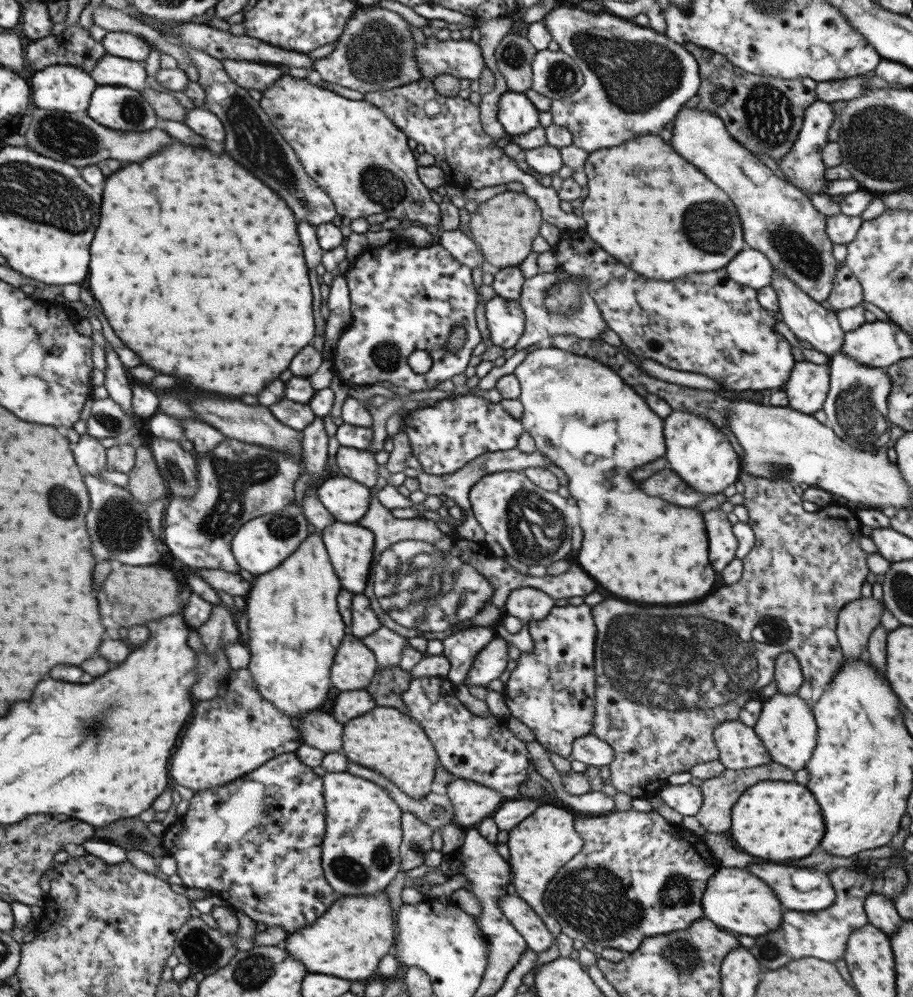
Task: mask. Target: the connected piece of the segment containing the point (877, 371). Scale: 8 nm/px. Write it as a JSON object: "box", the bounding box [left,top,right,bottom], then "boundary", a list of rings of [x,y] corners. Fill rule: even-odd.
{"box":[823,353,892,453],"boundary":[[[836,353],[829,358],[829,391],[823,404],[827,426],[832,428],[846,444],[875,453],[890,442],[892,436],[887,409],[887,398],[892,388],[890,376],[882,368],[860,364],[846,353]]]}

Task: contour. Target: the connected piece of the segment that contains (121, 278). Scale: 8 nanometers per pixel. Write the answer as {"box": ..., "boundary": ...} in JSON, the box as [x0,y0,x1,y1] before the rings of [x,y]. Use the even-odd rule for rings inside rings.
{"box":[84,144,315,396],"boundary":[[[170,144],[150,160],[140,164],[128,164],[116,174],[108,176],[102,198],[100,228],[96,230],[96,236],[92,240],[90,254],[90,274],[88,282],[84,284],[95,298],[97,307],[108,319],[116,336],[140,356],[143,366],[178,378],[180,390],[212,392],[220,396],[260,394],[272,380],[276,380],[290,366],[292,358],[315,337],[312,286],[308,278],[308,266],[302,254],[302,244],[298,240],[294,214],[272,188],[268,188],[262,180],[252,176],[246,168],[236,164],[224,152],[212,154],[204,148]]]}

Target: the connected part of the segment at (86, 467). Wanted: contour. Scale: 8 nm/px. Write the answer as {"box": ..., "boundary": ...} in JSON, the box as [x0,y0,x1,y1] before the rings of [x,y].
{"box":[72,433,106,476],"boundary":[[[87,433],[80,435],[79,441],[72,446],[76,464],[83,475],[88,473],[99,476],[102,470],[106,470],[106,451],[100,439]]]}

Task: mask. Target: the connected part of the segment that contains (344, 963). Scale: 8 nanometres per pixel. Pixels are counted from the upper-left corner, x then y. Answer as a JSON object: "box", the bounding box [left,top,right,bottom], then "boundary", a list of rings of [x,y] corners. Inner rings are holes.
{"box":[280,891,395,981],"boundary":[[[385,891],[371,895],[343,895],[316,922],[288,934],[280,944],[302,960],[308,972],[359,981],[377,974],[378,962],[395,945],[392,908]]]}

